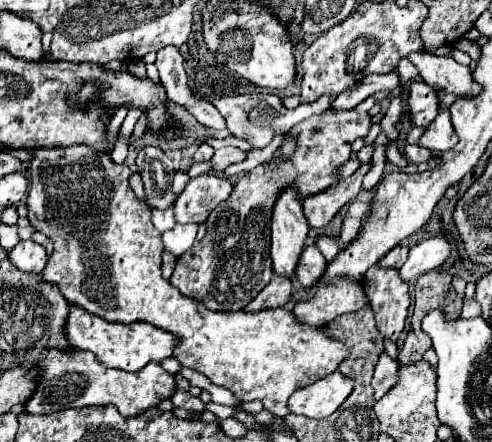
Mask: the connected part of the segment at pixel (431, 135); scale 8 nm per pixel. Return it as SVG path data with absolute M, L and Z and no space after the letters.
M439 88L435 92L437 92L437 98L439 98L439 114L425 128L425 132L419 140L419 146L425 146L431 152L439 154L439 152L449 150L457 144L453 124L451 124L451 112L449 112L449 106L455 102L455 94L447 94L445 90L439 90Z

